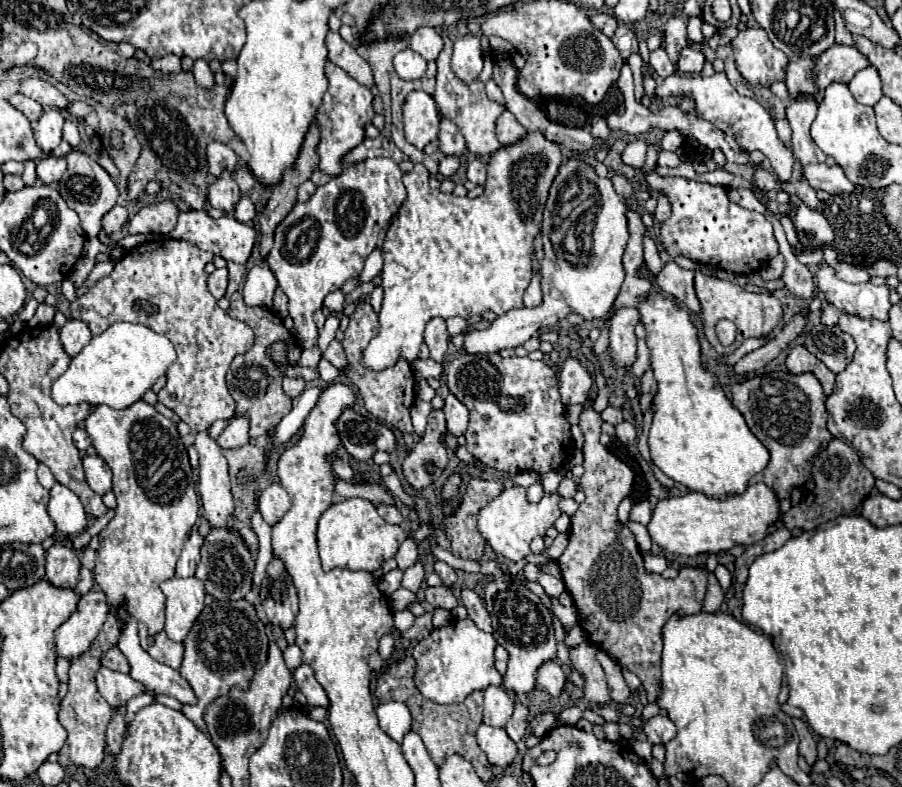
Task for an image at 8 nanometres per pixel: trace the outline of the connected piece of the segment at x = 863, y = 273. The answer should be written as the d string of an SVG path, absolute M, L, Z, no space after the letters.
M823 246L820 250L823 252L825 262L836 270L838 278L854 284L869 282L870 276L865 267L853 266L853 264L837 260L834 258L836 250L831 246Z

